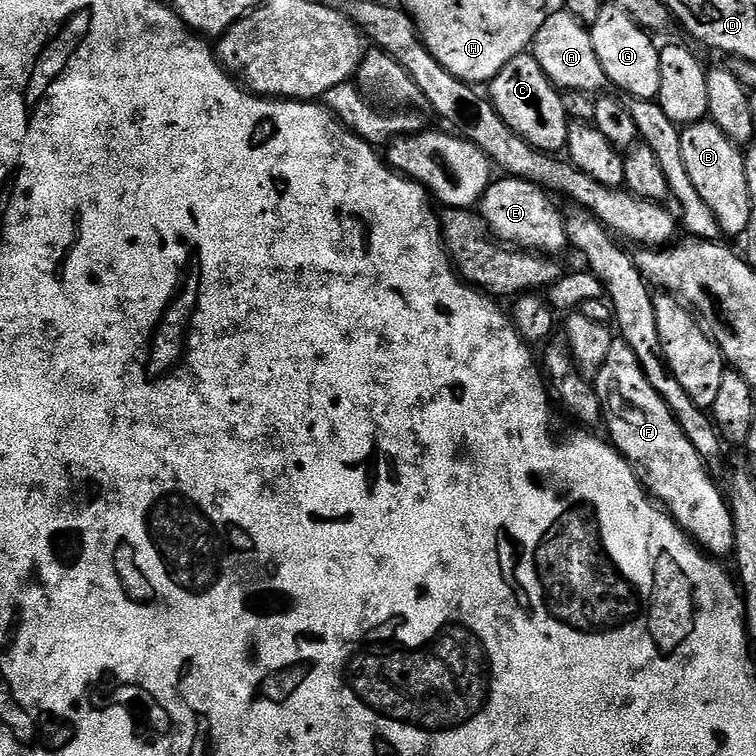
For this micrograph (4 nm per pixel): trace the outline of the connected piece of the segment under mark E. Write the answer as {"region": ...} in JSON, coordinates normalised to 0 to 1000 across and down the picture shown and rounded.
{"region":[[[656,235],[643,251],[632,279],[657,317],[710,336],[741,336],[753,327],[747,282],[730,271],[731,261],[698,238]]]}

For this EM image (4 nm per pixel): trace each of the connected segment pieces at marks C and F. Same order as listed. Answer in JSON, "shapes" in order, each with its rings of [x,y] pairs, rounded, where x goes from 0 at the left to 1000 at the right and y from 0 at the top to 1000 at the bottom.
{"shapes":[[[[702,67],[685,77],[675,77],[664,93],[644,112],[643,126],[653,146],[697,190],[705,190],[713,201],[735,204],[751,189],[753,156],[743,140],[743,122],[722,103],[722,93],[712,87]]],[[[819,447],[811,448],[807,468],[796,481],[796,489],[786,499],[788,520],[794,528],[798,565],[804,565],[803,581],[811,593],[825,602],[839,627],[847,634],[847,640],[864,661],[872,664],[881,673],[885,683],[894,689],[894,694],[930,729],[943,738],[967,737],[974,728],[974,708],[968,689],[968,673],[959,652],[952,651],[948,636],[937,618],[929,611],[923,595],[913,590],[913,579],[902,574],[902,563],[892,558],[892,548],[886,548],[886,537],[876,532],[870,516],[854,505],[854,495],[849,495],[849,484],[844,474],[839,474],[839,463],[828,458],[828,452]]]]}

